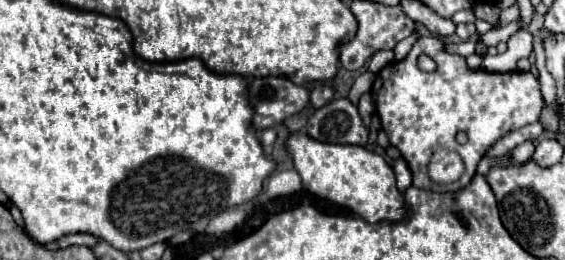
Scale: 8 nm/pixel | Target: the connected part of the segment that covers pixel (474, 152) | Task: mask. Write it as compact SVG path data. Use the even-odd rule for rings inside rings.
M419 38L409 56L401 62L391 62L389 66L385 66L373 82L371 88L371 96L373 96L373 104L375 104L375 112L381 118L381 126L389 138L389 142L401 152L401 156L407 160L411 172L413 172L413 186L415 188L425 188L425 190L433 190L433 192L455 192L465 188L475 170L479 160L485 156L485 152L507 132L517 130L525 124L537 122L541 108L543 108L543 96L539 92L539 80L531 74L531 72L509 72L509 74L491 74L485 70L469 70L465 64L465 58L455 56L455 54L447 54L445 44L439 38ZM419 54L427 54L435 64L435 72L423 72L417 66ZM457 132L465 132L469 136L467 144L457 144L455 134ZM435 150L453 150L461 156L463 164L465 164L465 172L457 182L445 184L445 186L435 186L435 182L427 176L427 166L429 166L429 158Z

